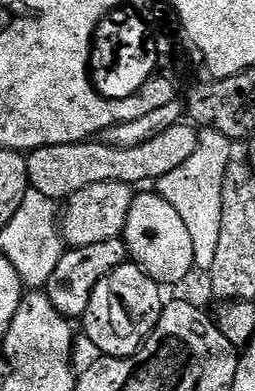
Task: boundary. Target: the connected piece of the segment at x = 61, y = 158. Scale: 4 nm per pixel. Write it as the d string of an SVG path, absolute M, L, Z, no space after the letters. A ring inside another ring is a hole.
M180 122L177 126L157 134L157 138L153 138L141 146L133 146L133 150L110 148L102 142L73 144L70 145L70 148L66 144L36 148L27 156L31 188L45 194L45 198L63 202L71 195L73 189L93 186L97 182L121 182L132 186L143 184L146 180L158 182L162 176L177 170L177 166L181 166L189 158L193 158L193 150L197 150L198 141L199 132L190 123ZM67 152L72 152L79 160L87 159L87 165L84 166L83 172L67 172Z

